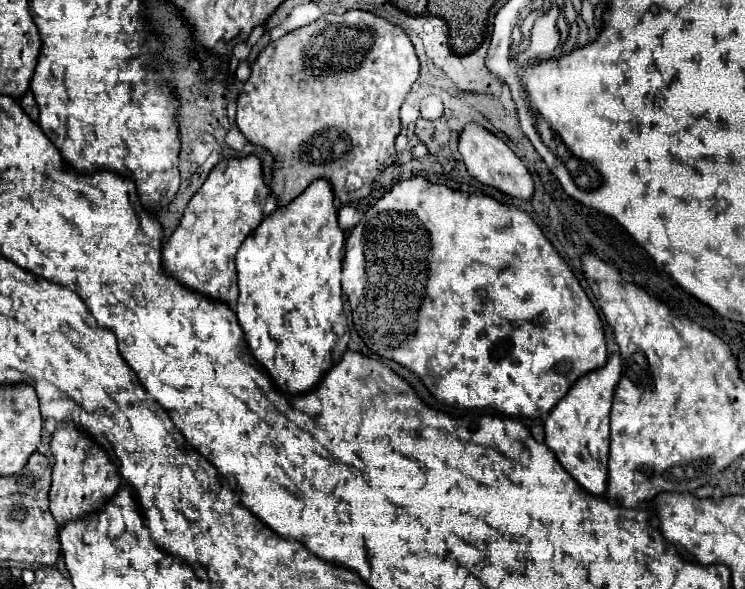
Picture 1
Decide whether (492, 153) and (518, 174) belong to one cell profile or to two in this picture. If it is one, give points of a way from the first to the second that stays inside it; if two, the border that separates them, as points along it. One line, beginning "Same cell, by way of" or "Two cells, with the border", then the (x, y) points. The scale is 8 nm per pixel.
Same cell, by way of (506, 164)

